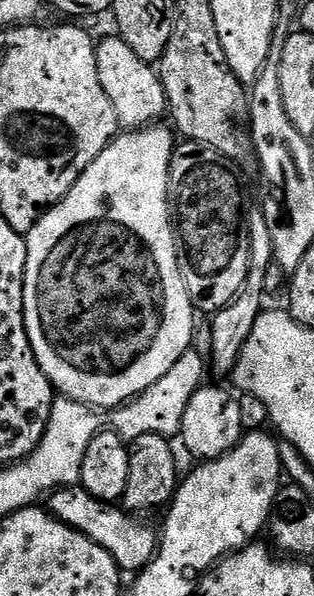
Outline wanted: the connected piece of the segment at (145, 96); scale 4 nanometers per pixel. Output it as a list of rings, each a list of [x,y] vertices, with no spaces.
[[[112,37],[96,43],[95,64],[99,68],[99,84],[103,84],[103,92],[107,92],[111,108],[115,108],[117,125],[126,131],[152,126],[167,114],[160,73],[150,63],[139,60],[123,39]]]

